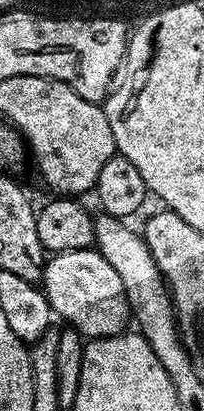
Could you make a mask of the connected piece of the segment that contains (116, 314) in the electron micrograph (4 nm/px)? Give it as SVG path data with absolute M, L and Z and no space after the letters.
M90 248L87 250L68 250L62 254L53 254L45 263L45 277L43 279L43 289L45 295L49 297L49 307L53 309L54 315L61 318L63 323L74 328L86 339L110 338L116 334L122 333L125 326L130 325L131 311L129 301L125 298L125 289L123 280L119 280L119 272L107 264L107 260L101 255L100 250Z

